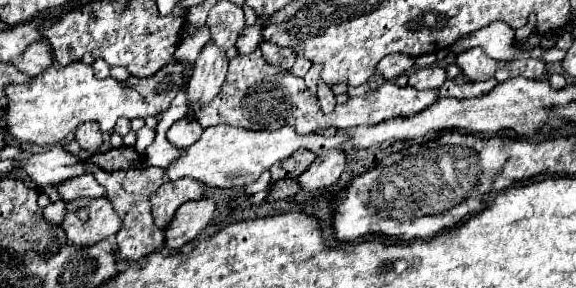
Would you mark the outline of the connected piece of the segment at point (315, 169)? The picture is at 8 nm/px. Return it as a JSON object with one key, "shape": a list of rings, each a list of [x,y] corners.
{"shape":[[[330,151],[330,155],[320,155],[298,179],[302,191],[312,191],[320,187],[330,187],[338,181],[344,171],[346,153],[344,151]]]}

